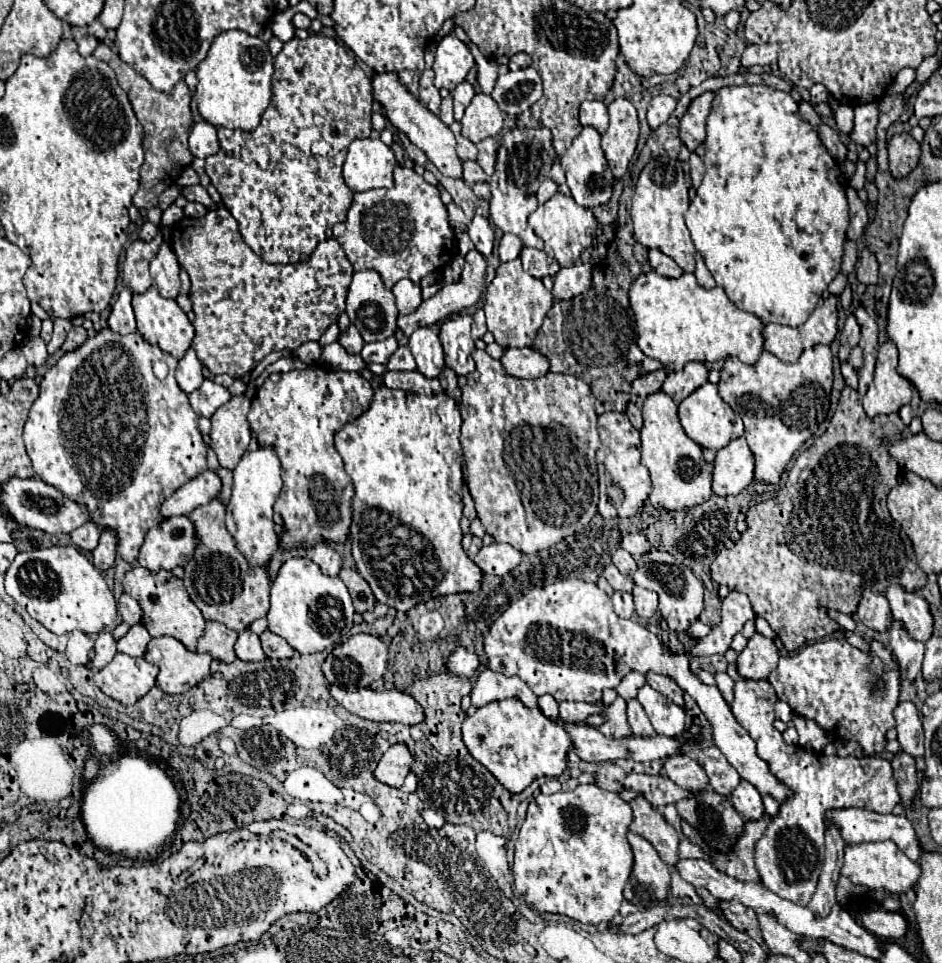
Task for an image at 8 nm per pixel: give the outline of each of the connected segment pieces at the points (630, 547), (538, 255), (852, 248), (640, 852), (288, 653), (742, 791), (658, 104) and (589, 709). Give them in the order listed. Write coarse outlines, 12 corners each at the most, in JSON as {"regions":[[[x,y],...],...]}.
{"regions":[[[643,533],[623,537],[621,547],[633,557],[651,549]],[[523,249],[523,269],[537,279],[561,269],[539,249]],[[845,241],[841,271],[847,275],[857,263],[855,241]],[[629,831],[635,859],[623,895],[637,907],[667,899],[669,867]],[[261,635],[263,651],[269,659],[293,657],[293,649],[279,635]],[[749,781],[733,789],[731,805],[745,821],[763,815],[761,795]],[[657,95],[647,107],[651,129],[663,125],[675,111],[675,99]],[[561,701],[559,717],[567,723],[585,721],[603,703]]]}

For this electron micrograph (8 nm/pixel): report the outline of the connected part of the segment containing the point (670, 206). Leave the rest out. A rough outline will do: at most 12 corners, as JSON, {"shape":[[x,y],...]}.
{"shape":[[649,161],[635,183],[635,237],[693,273],[679,161]]}

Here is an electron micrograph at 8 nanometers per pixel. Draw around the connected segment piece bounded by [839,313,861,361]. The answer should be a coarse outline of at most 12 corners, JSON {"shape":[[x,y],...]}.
{"shape":[[855,315],[847,317],[839,341],[839,359],[849,357],[859,343],[859,323]]}

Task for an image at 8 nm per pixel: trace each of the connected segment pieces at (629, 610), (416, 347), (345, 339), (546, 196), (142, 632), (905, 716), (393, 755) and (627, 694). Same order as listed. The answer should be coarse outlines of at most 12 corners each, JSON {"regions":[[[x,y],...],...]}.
{"regions":[[[613,593],[615,613],[623,619],[635,615],[631,593]],[[419,327],[409,337],[417,371],[439,377],[445,367],[439,335]],[[351,325],[337,341],[351,355],[365,345],[361,333]],[[545,179],[537,191],[539,203],[549,201],[557,193],[557,185]],[[139,623],[119,639],[117,649],[129,657],[143,657],[151,635]],[[907,701],[893,711],[897,741],[913,757],[923,755],[923,725]],[[393,745],[377,763],[375,777],[401,787],[411,771],[407,745]],[[637,671],[623,677],[615,691],[627,701],[633,699],[645,677]]]}

